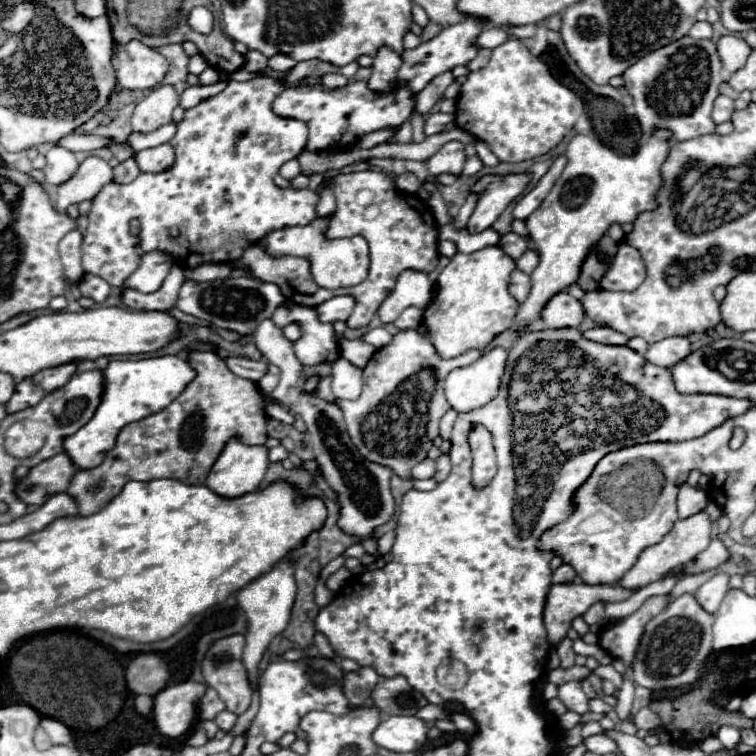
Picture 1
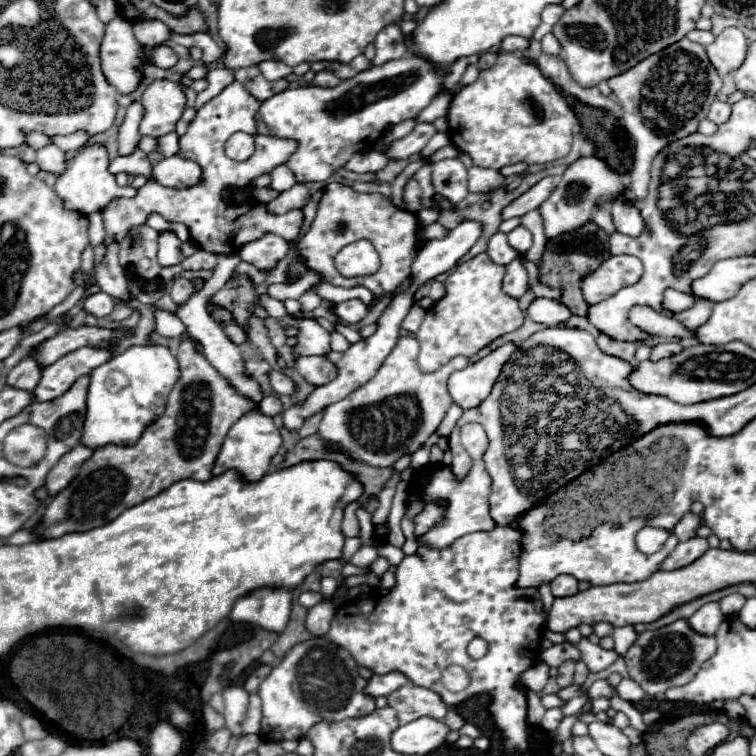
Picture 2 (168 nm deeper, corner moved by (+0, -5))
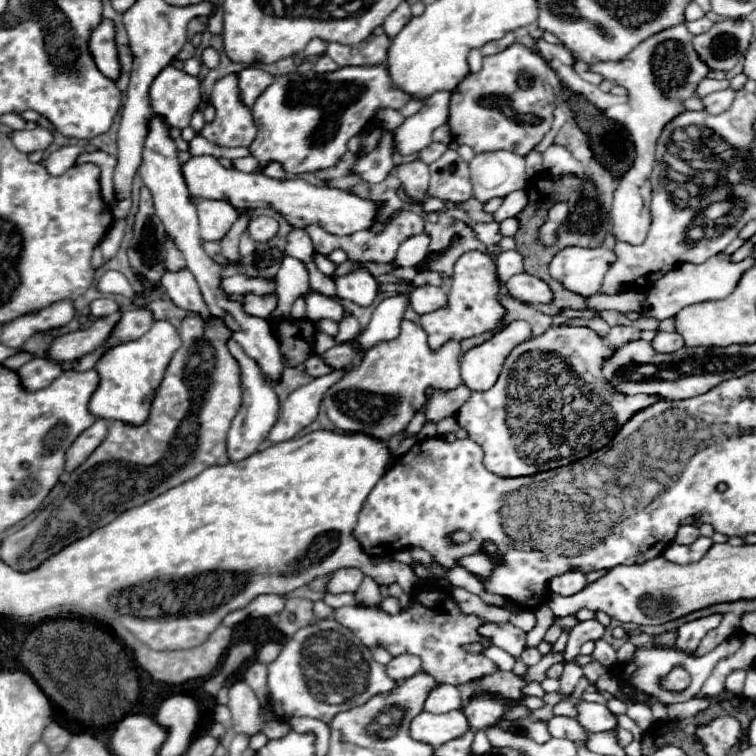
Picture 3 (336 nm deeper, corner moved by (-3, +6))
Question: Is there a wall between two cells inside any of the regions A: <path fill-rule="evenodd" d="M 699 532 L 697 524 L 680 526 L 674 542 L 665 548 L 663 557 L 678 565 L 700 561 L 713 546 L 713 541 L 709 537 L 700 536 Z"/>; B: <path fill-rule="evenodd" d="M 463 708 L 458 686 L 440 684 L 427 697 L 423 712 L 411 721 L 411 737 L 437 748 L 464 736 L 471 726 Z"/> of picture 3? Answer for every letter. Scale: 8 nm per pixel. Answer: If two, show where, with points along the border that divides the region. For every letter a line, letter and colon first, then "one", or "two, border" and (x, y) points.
A: two, border (699, 535), (691, 544), (673, 542)
B: two, border (462, 709), (457, 708), (440, 713), (424, 711)

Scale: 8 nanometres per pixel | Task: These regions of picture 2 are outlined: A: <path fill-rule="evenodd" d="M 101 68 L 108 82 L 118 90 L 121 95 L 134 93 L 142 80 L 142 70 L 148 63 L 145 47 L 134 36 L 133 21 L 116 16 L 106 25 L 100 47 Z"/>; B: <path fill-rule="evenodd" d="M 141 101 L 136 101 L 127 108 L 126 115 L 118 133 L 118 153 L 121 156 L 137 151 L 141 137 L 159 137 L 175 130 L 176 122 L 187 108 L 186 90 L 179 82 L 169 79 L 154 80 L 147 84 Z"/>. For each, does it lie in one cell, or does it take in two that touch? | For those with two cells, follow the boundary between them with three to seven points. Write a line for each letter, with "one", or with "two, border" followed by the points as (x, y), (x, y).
A: one
B: two, border (140, 102), (142, 116), (138, 125), (138, 131), (141, 136)

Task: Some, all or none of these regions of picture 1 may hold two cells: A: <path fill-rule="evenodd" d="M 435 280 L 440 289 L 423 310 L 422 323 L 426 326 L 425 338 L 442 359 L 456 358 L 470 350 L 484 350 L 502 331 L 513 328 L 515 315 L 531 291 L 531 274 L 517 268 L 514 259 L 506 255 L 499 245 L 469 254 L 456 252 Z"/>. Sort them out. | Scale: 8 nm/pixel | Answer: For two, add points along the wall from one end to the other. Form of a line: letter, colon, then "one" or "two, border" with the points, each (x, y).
A: two, border (517, 268), (509, 275), (508, 289), (520, 303)

